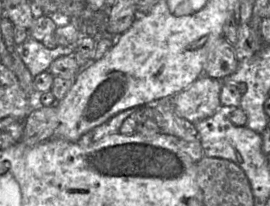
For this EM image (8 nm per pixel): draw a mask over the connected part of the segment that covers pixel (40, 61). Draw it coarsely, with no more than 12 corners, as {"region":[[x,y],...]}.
{"region":[[28,38],[16,52],[32,77],[46,72],[55,59],[72,55],[76,45],[49,49]]}

